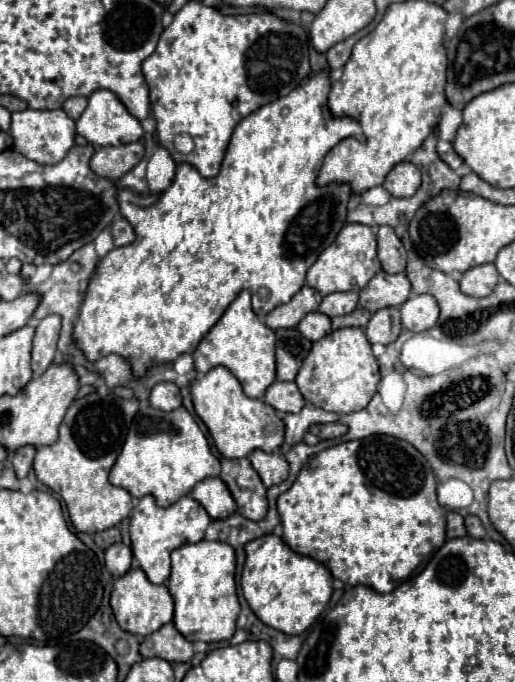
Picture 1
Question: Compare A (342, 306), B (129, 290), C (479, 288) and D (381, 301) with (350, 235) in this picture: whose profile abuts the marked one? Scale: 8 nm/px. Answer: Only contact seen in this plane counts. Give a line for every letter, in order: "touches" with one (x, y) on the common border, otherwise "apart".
A: touches (341, 291)
B: touches (322, 250)
C: apart
D: touches (371, 278)

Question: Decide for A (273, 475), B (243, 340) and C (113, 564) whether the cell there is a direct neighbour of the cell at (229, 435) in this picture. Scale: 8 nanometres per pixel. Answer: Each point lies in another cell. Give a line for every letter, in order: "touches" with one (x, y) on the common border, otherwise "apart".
A: touches (262, 450)
B: touches (235, 378)
C: apart

